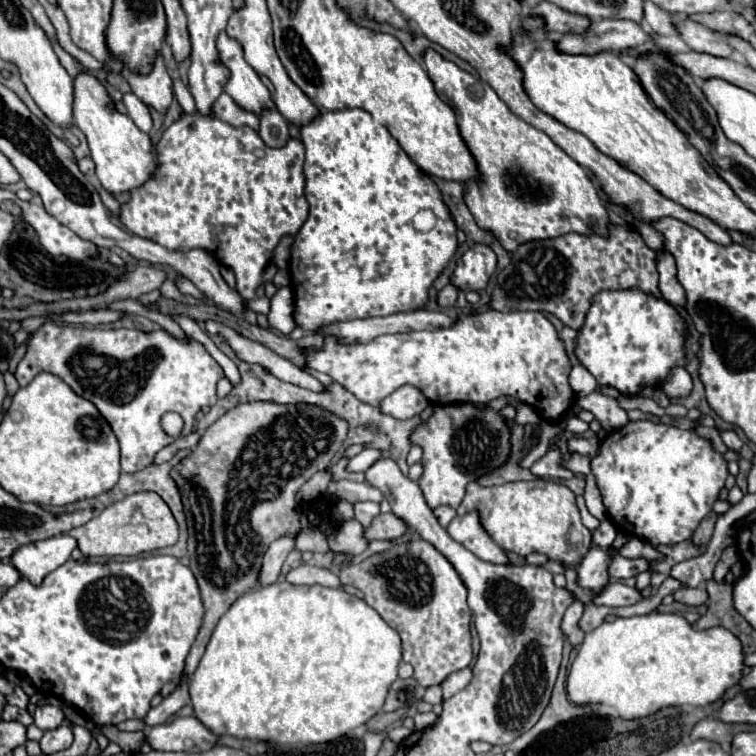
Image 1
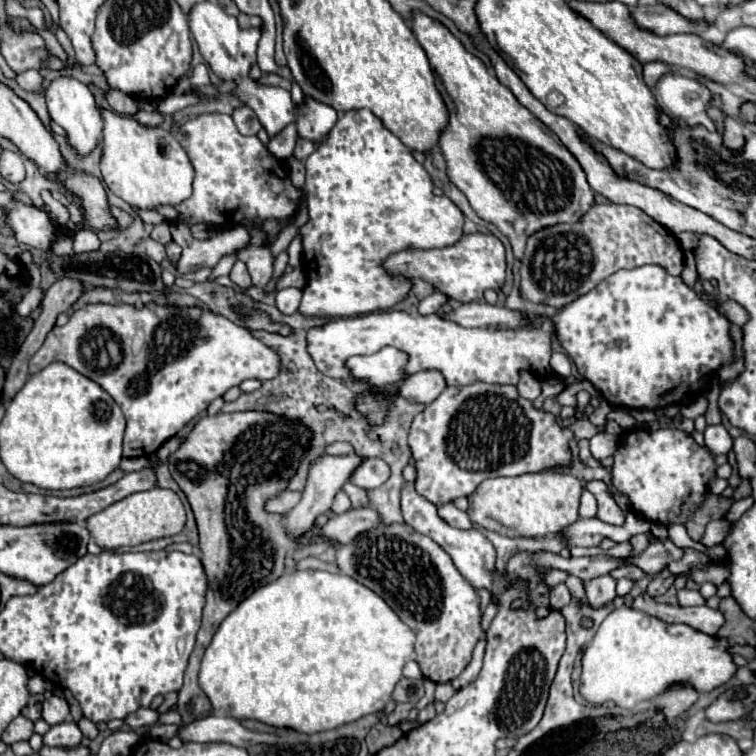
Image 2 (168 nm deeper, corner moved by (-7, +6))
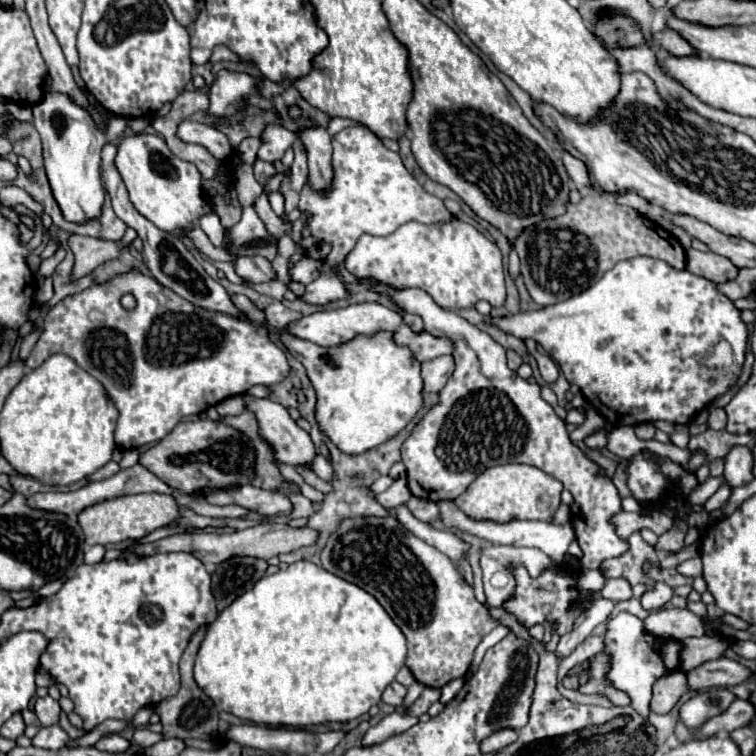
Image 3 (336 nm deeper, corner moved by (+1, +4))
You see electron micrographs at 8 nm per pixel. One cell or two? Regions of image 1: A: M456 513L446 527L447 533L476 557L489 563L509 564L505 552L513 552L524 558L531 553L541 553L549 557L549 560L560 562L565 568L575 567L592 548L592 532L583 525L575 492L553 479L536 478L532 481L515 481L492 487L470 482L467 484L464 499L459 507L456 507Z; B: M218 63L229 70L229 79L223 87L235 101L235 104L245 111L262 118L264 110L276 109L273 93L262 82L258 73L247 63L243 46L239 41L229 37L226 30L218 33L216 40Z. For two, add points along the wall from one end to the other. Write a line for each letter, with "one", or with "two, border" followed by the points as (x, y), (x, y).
A: two, border (457, 515), (475, 511), (482, 528), (504, 552)
B: one

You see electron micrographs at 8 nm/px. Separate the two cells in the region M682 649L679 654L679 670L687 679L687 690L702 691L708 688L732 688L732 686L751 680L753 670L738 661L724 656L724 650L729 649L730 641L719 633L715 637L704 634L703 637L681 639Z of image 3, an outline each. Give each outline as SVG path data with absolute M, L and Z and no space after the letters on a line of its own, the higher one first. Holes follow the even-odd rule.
M718 633L715 637L704 634L703 637L681 639L680 643L679 670L686 674L705 661L723 657L730 641Z
M717 657L705 661L686 673L687 690L702 691L708 688L732 688L751 680L753 670L729 657Z

